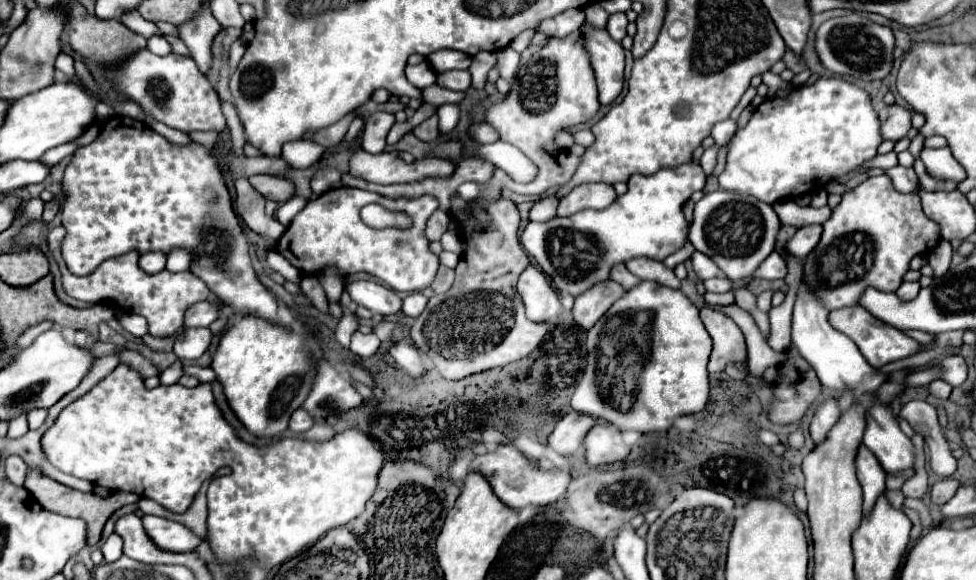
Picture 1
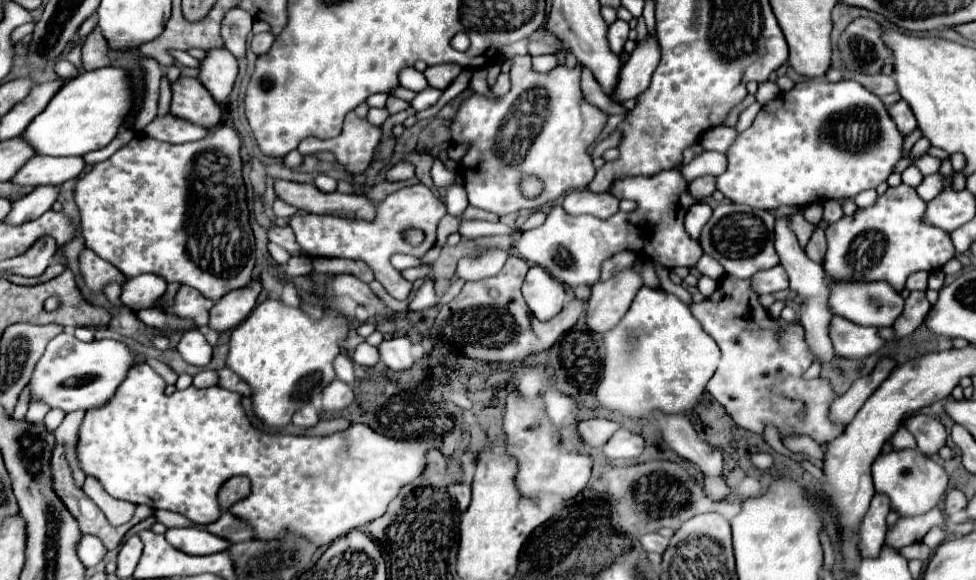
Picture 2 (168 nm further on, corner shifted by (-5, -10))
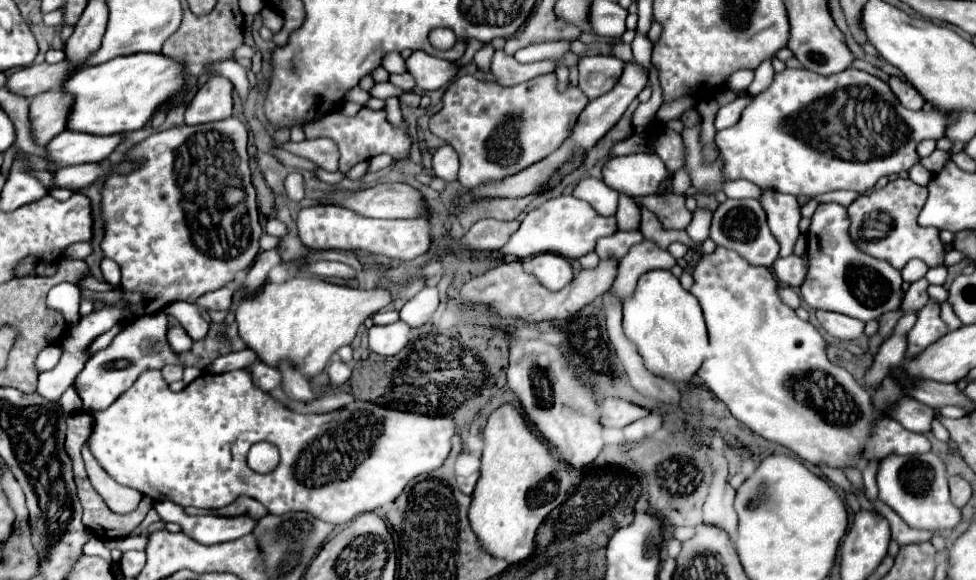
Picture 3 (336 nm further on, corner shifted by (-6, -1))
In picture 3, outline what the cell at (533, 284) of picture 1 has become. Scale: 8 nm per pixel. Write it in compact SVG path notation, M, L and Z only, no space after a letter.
M552 252L534 256L530 260L530 270L532 270L532 276L536 276L536 280L552 292L556 292L572 282L570 262L564 256L556 256Z

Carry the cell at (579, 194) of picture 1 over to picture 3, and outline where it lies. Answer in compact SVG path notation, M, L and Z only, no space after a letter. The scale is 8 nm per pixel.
M584 178L574 188L572 196L588 202L602 216L614 216L618 210L618 192L608 188L600 178Z

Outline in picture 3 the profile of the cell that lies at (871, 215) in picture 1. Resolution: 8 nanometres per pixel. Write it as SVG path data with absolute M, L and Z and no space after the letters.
M902 178L888 182L882 190L870 196L856 198L848 206L848 218L850 218L848 232L852 236L852 242L868 256L890 262L896 270L902 270L906 262L912 258L924 260L930 268L942 266L946 250L938 236L940 230L932 226L924 228L916 220L926 198L928 190L924 186L918 186L912 180L902 180Z

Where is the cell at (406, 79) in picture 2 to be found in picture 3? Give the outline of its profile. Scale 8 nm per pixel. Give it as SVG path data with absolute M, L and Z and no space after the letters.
M392 52L388 58L384 58L384 64L382 64L382 66L384 66L390 74L404 74L404 72L406 72L404 64L406 64L406 60L404 60L400 54Z

